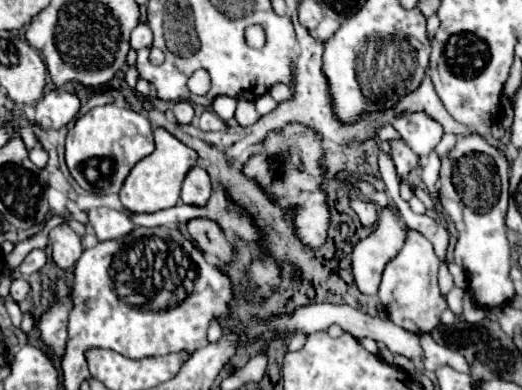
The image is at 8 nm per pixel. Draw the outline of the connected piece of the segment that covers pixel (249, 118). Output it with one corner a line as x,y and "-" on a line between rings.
237,100
237,110
235,110
235,120
241,124
241,126
251,126
257,122
257,110
253,106
253,102
249,100

